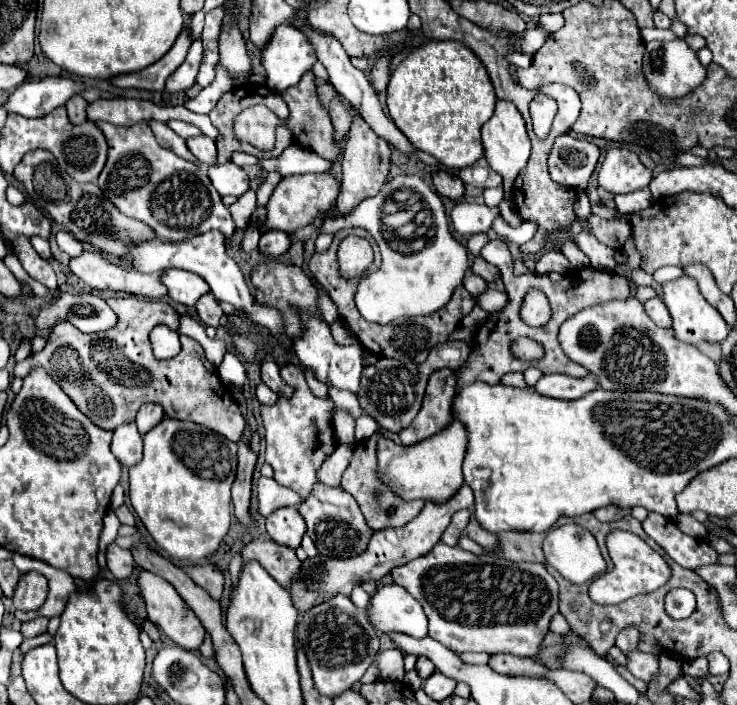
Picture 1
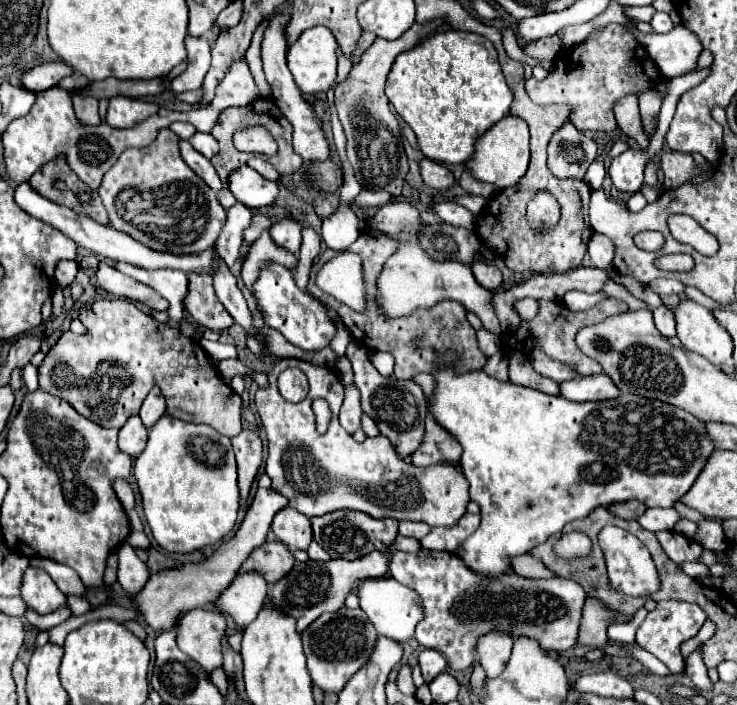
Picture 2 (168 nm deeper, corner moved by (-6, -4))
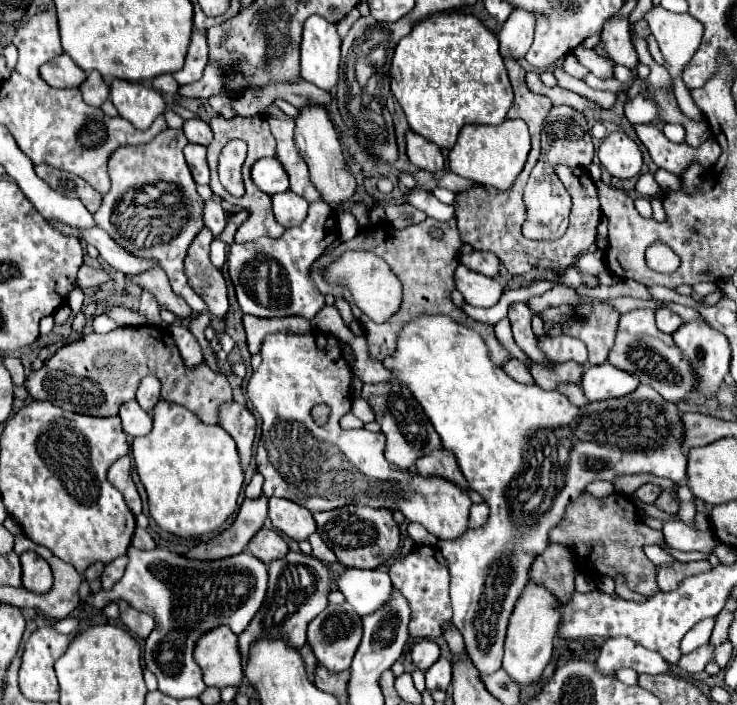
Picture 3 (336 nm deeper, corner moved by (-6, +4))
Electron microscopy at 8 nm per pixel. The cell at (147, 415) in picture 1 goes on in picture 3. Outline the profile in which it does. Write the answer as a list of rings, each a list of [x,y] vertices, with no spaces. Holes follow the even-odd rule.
[[[146,375],[136,391],[136,401],[146,413],[152,413],[154,405],[160,401],[160,381],[154,375]]]

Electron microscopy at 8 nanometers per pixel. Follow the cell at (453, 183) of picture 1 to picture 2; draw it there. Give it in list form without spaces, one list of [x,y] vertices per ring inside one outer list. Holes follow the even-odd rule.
[[[456,29],[442,31],[402,53],[388,75],[386,97],[416,133],[420,151],[428,157],[420,163],[422,179],[436,191],[456,185],[452,171],[444,165],[464,165],[474,155],[478,137],[506,117],[512,103],[494,45],[482,35]]]

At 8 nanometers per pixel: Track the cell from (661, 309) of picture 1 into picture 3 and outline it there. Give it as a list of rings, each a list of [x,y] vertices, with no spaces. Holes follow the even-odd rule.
[[[662,307],[662,309],[656,311],[656,325],[658,325],[658,329],[664,331],[664,333],[670,333],[670,335],[672,335],[682,323],[684,323],[684,321],[680,319],[680,315],[676,315],[674,311],[670,311],[668,307]]]

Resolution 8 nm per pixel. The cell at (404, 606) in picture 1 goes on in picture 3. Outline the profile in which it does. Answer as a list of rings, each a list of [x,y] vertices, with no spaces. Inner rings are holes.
[[[344,569],[334,577],[338,591],[344,595],[346,603],[354,607],[358,615],[368,615],[384,607],[390,599],[392,583],[386,571],[380,569]]]

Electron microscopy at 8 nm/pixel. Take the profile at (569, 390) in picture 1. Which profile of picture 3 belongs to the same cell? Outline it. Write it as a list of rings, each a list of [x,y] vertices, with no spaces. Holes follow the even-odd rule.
[[[610,363],[588,367],[582,379],[582,389],[588,401],[606,401],[630,395],[640,385],[638,377],[616,369]]]

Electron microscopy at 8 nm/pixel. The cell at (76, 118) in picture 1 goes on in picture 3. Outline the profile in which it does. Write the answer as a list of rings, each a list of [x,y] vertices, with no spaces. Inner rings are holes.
[[[96,71],[88,73],[86,81],[80,85],[80,91],[84,95],[84,101],[92,107],[100,107],[108,95],[110,95],[110,89],[108,89],[108,83],[102,79],[102,75],[98,75]]]

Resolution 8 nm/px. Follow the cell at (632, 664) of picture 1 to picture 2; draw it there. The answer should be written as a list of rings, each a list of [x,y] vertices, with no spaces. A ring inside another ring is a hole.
[[[588,599],[584,603],[576,643],[586,645],[586,647],[604,649],[608,645],[608,635],[606,635],[608,623],[610,623],[610,611],[606,611],[606,607],[602,607],[602,603],[598,603],[594,599]]]

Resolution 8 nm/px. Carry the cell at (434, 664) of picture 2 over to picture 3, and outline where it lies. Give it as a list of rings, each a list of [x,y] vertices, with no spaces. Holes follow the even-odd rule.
[[[418,639],[418,641],[414,641],[414,645],[410,649],[410,655],[412,655],[412,663],[420,671],[426,671],[438,661],[440,647],[432,639]]]

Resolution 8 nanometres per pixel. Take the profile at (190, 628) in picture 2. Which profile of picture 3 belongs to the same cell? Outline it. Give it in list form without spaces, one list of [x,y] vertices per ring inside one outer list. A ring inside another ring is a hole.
[[[226,625],[208,631],[206,637],[196,643],[194,659],[200,665],[208,687],[240,687],[244,671],[238,651],[238,637]]]

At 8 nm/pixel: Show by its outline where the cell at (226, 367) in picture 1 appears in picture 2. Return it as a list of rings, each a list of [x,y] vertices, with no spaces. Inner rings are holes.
[[[202,341],[202,347],[206,349],[206,353],[210,357],[214,357],[216,361],[222,361],[222,359],[238,359],[238,351],[234,345],[226,345],[226,343],[220,343],[220,341]]]

